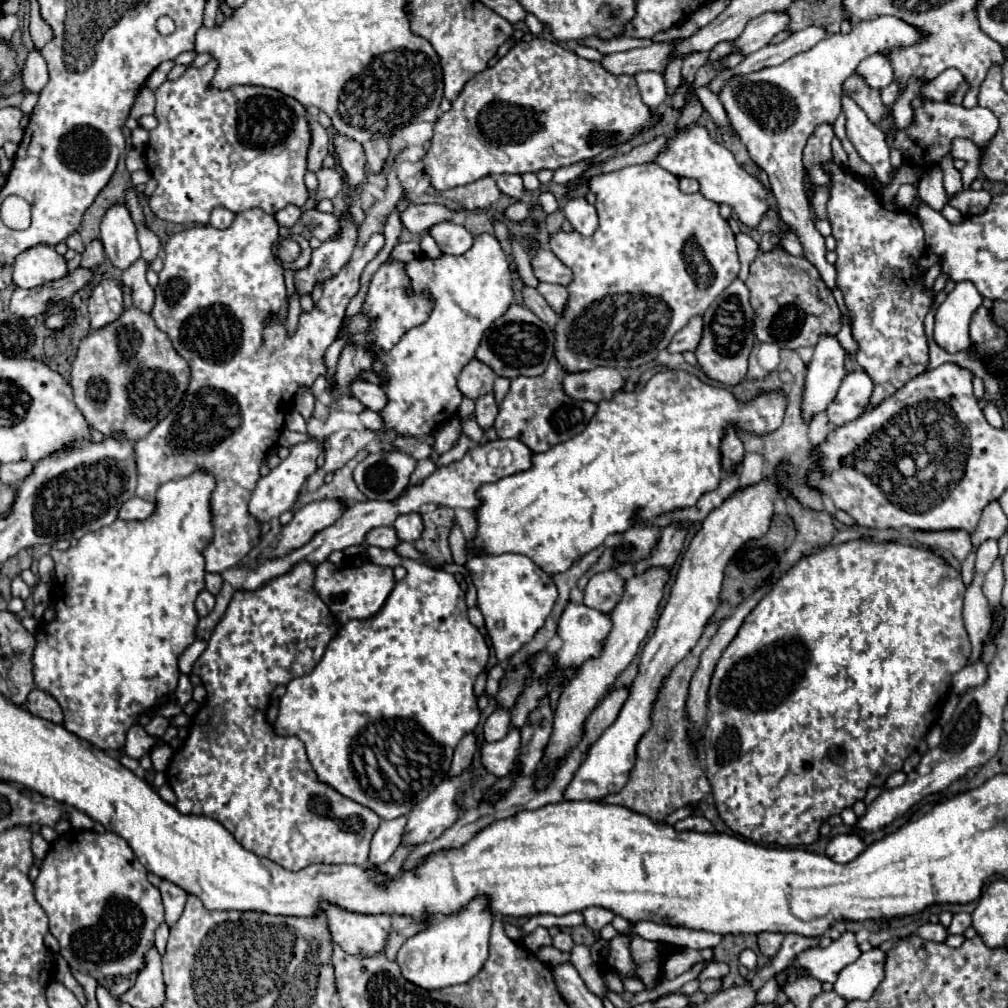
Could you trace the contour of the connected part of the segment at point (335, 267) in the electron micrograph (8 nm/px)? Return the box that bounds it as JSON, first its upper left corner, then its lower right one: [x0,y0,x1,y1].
[294,219,358,295]

